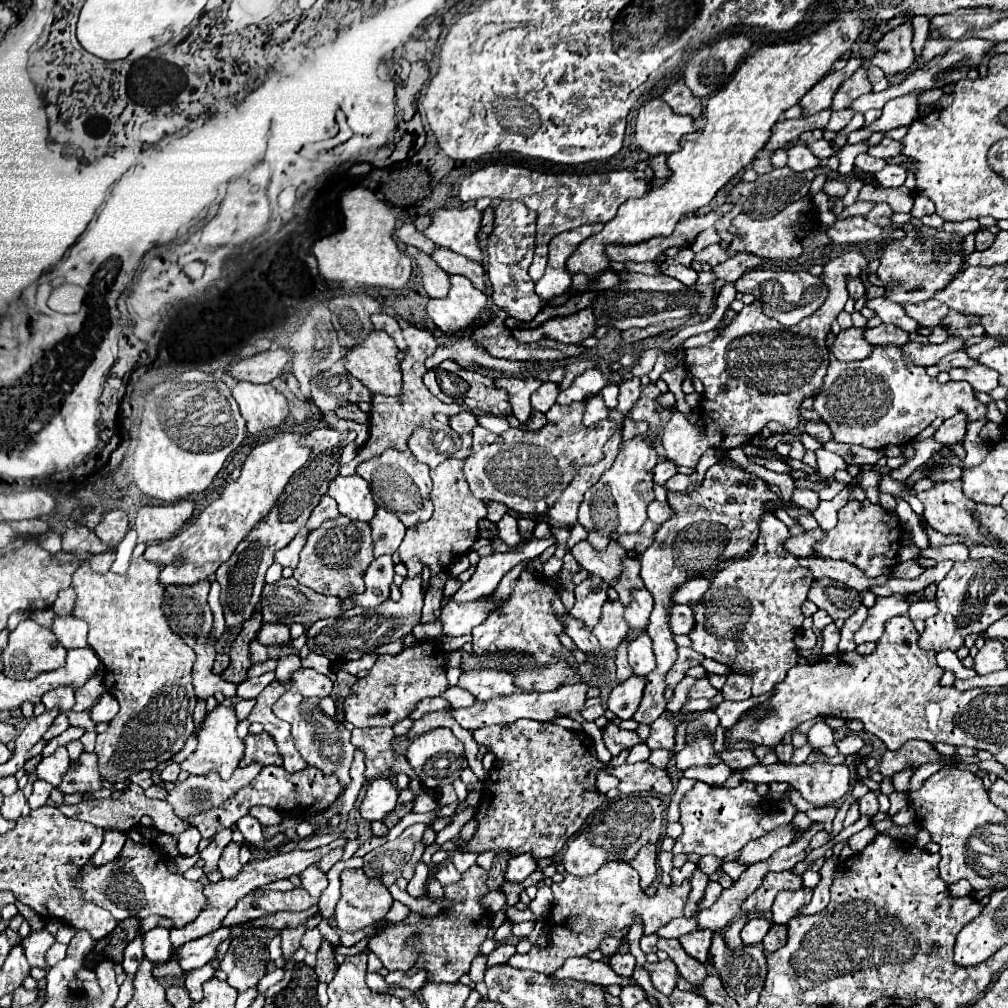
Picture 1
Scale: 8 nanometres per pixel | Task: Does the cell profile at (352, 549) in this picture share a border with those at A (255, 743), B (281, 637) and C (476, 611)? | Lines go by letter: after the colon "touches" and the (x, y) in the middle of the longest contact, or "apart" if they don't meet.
A: apart
B: apart
C: apart

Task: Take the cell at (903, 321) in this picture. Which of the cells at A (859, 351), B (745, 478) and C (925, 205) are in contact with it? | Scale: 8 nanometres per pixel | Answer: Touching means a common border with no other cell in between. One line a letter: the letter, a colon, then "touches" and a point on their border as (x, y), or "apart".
A: apart
B: apart
C: apart

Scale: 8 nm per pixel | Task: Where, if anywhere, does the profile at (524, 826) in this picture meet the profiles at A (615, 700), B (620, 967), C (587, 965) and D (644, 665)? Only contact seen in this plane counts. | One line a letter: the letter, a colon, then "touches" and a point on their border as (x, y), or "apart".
A: apart
B: apart
C: apart
D: apart

